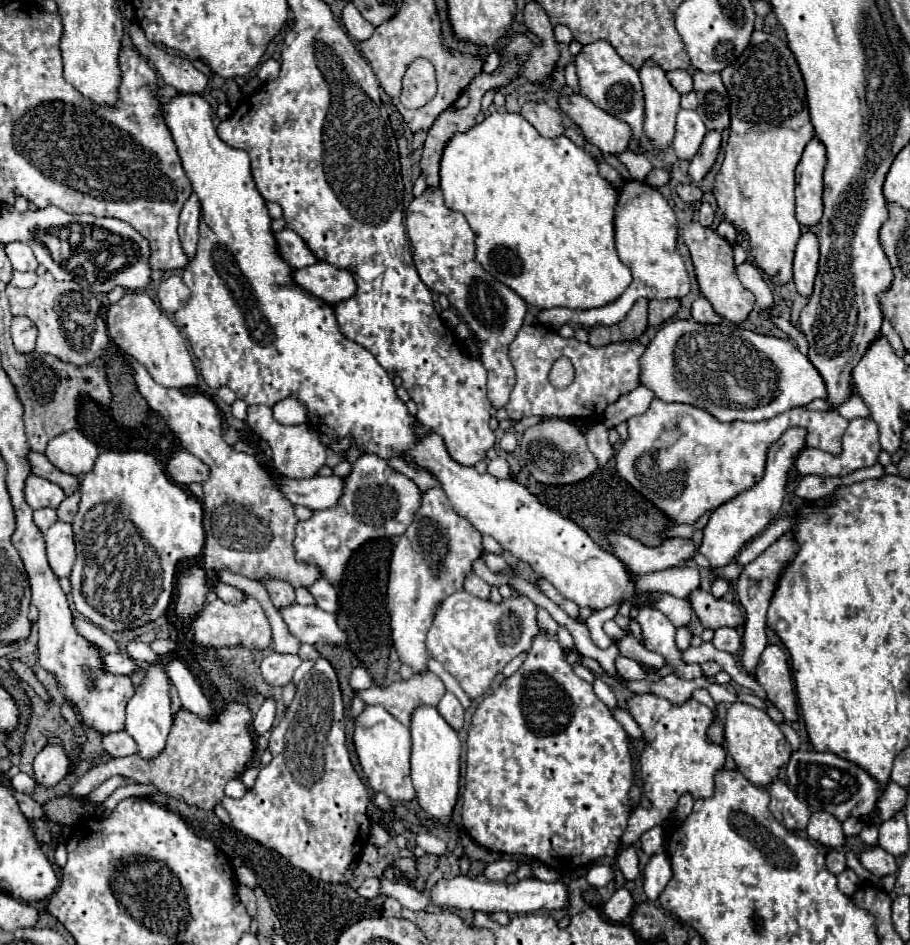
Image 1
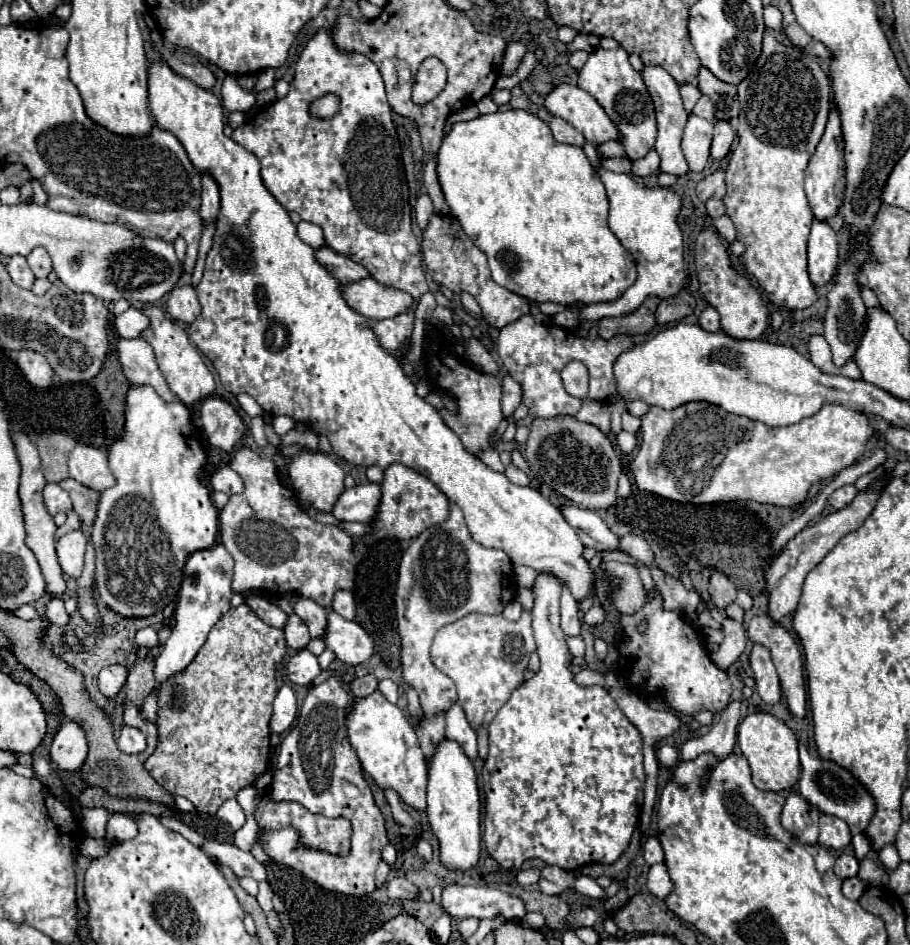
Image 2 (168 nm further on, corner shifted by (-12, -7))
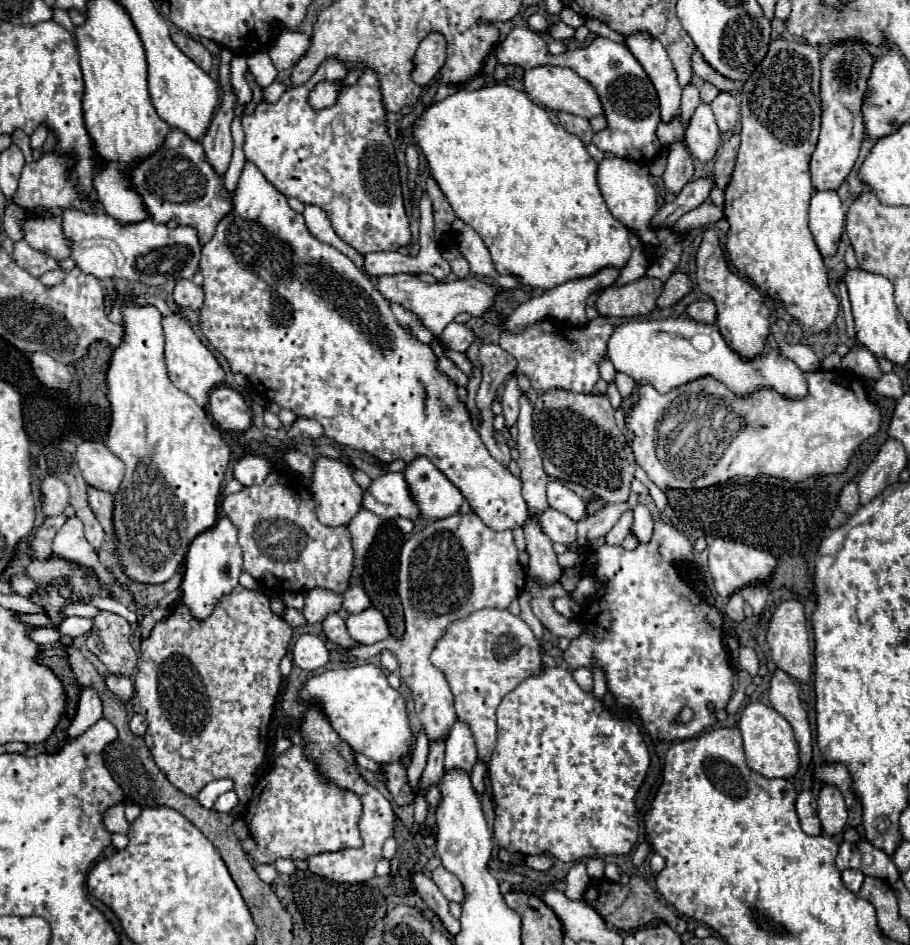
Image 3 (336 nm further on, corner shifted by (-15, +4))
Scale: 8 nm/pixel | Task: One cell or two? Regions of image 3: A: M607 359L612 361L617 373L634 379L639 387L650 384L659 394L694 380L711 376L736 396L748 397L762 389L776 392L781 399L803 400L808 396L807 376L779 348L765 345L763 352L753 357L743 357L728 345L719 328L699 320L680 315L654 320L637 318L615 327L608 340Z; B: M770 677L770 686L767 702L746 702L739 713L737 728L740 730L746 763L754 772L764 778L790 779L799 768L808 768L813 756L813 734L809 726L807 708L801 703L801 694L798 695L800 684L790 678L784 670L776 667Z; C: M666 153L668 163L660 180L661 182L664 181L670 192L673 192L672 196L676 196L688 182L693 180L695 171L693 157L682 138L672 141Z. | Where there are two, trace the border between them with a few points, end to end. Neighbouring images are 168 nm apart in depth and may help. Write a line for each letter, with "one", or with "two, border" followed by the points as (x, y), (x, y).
A: one
B: two, border (767, 701), (789, 723), (797, 744), (801, 766)
C: one

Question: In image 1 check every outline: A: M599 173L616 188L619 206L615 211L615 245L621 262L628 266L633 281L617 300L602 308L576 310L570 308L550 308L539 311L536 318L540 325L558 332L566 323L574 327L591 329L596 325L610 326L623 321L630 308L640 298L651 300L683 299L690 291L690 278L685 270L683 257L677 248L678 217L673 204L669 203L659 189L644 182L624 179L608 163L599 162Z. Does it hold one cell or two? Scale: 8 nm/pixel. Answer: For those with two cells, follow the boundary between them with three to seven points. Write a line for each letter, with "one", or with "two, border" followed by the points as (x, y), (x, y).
A: one

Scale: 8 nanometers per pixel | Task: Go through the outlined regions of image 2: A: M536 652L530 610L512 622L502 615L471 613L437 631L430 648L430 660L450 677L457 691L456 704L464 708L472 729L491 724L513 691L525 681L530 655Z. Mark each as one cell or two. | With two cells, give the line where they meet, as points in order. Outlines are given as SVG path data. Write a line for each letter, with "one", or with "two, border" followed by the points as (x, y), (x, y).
A: one

